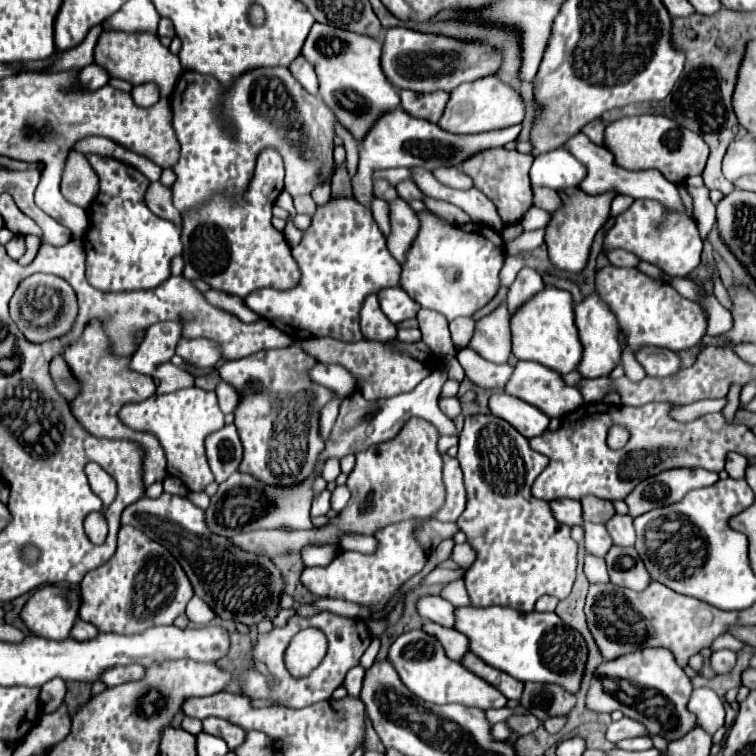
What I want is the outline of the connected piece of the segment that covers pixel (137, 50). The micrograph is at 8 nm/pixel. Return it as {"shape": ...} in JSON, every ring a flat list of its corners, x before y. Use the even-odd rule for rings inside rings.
{"shape":[[103,32,97,46,95,46,95,64,105,68,111,78,127,80,133,86,155,84,159,88,161,98,171,96,171,92,173,92,173,88,183,72,179,56,171,54,171,50,165,48,157,36,151,36,151,34]]}

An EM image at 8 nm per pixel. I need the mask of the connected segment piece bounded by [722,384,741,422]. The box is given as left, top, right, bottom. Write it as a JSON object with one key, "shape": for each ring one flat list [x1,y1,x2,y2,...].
{"shape":[[731,384,729,394,727,394,727,404,722,410,727,422,733,422,734,415,739,408,739,392,741,392,741,386,739,384]]}

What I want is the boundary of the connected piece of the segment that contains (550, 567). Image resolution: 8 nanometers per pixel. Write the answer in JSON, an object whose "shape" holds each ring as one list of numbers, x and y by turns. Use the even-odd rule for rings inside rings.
{"shape":[[493,414,467,416,459,438,457,460,467,486,467,508,457,524,467,534,467,542,477,550,475,564,463,576,473,606,507,606,519,612,531,612,535,602,545,594,559,600,567,598,575,582,577,542,571,540,571,528,555,520,549,502,531,496,531,484,547,468,549,458,535,452,525,436]]}

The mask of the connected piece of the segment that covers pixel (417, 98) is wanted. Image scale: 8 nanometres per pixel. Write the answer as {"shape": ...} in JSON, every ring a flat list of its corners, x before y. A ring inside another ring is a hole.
{"shape":[[399,90,399,96,401,96,401,106,405,108,405,112,409,112,415,118,429,120,429,122,439,122,449,102,447,92,419,94,413,90]]}

